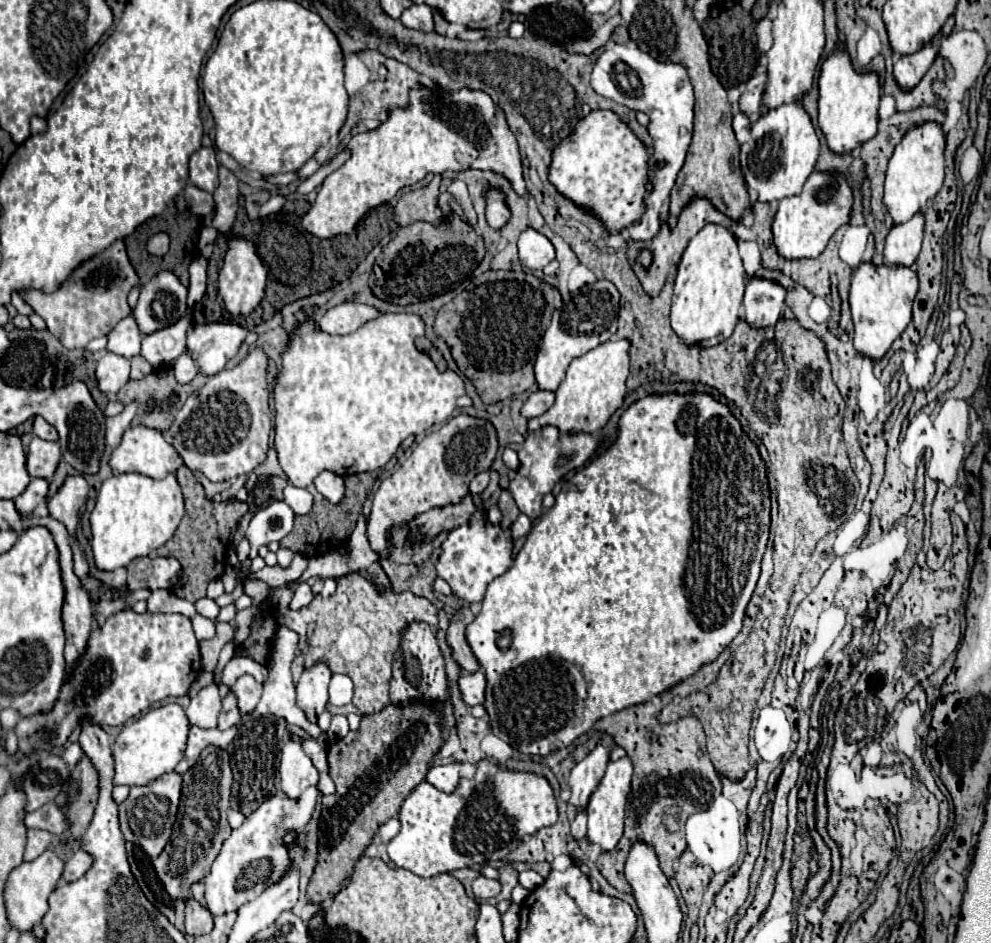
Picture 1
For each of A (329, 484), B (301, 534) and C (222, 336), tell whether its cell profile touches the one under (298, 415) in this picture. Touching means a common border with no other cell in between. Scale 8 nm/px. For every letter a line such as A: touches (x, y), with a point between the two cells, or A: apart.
A: touches (326, 470)
B: touches (359, 472)
C: apart

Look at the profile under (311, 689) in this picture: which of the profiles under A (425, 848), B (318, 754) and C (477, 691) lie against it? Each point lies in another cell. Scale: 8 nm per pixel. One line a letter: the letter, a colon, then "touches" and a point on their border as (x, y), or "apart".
A: apart
B: apart
C: apart

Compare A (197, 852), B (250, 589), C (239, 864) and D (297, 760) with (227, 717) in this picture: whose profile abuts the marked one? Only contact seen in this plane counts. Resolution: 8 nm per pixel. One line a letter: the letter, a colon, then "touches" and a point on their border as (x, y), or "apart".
A: apart
B: apart
C: apart
D: apart

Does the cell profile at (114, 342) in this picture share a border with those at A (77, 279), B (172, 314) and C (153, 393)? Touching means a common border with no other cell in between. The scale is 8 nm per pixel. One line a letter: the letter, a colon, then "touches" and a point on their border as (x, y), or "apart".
A: touches (118, 322)
B: touches (136, 323)
C: apart

